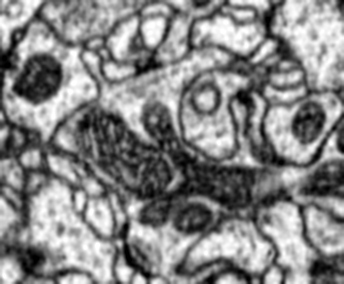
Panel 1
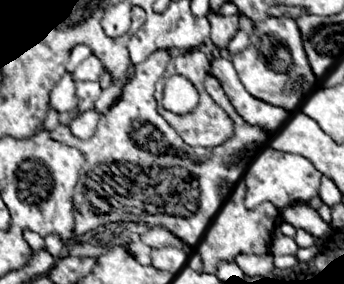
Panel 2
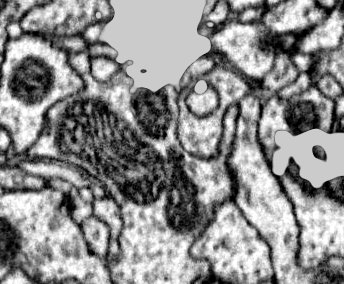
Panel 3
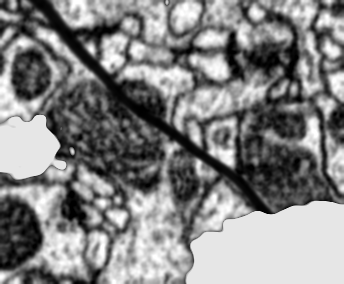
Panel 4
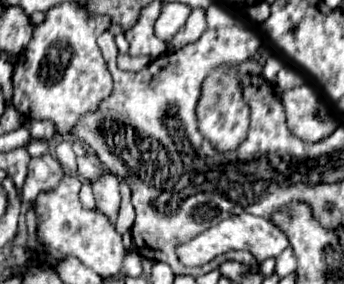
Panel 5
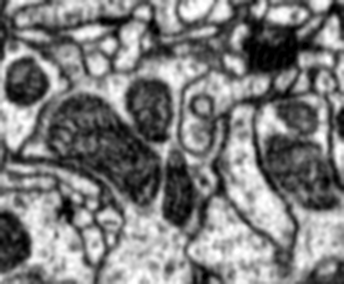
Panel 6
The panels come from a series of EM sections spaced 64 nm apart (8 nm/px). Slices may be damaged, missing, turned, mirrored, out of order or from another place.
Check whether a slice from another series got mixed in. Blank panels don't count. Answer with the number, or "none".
none

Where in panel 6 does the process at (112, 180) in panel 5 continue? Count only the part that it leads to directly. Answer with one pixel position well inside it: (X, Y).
(96, 247)

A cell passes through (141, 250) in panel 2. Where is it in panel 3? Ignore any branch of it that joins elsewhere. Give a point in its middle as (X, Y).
(81, 211)

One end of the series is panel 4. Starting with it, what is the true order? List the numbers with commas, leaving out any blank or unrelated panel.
4, 6, 3, 2, 1, 5

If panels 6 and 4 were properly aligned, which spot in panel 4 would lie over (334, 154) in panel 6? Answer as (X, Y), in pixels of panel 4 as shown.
(324, 163)

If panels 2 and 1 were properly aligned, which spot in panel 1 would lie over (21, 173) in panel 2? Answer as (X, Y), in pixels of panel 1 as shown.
(31, 65)

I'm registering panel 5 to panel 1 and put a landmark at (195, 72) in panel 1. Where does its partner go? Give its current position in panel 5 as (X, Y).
(211, 56)

